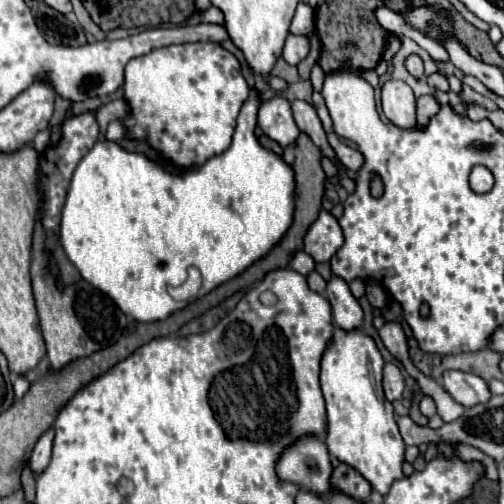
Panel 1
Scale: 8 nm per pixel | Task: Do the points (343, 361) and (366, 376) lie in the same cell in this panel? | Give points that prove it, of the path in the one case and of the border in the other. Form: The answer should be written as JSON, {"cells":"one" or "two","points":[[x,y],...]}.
{"cells":"one","points":[[360,381]]}

